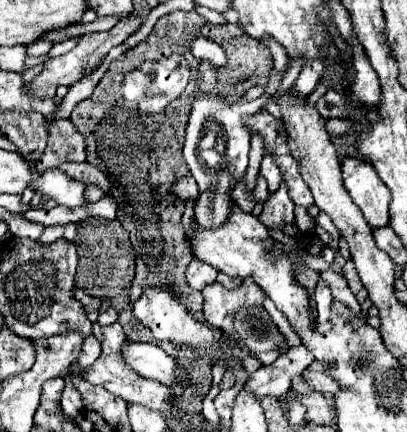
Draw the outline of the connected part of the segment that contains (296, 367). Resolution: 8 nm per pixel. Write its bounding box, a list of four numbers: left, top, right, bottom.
[243,345,313,399]

